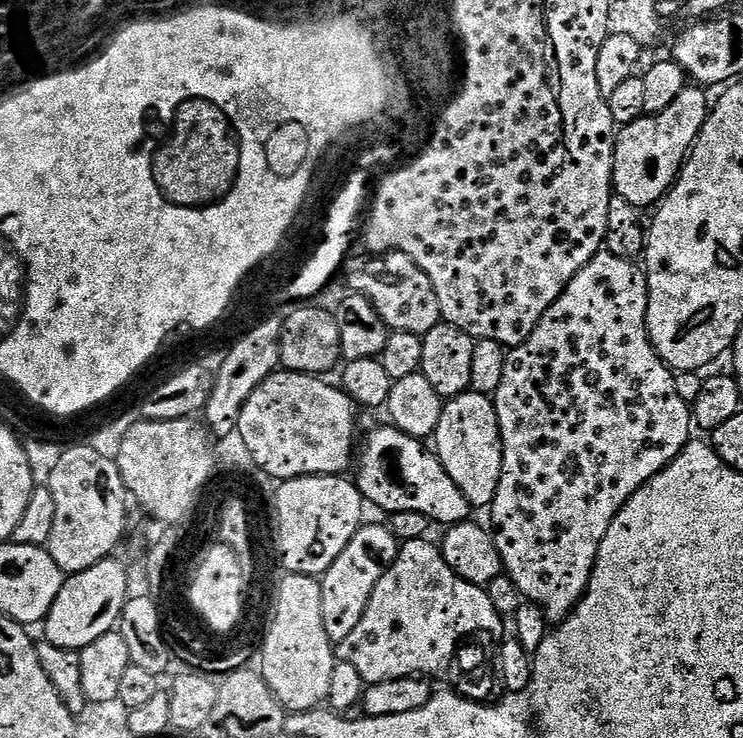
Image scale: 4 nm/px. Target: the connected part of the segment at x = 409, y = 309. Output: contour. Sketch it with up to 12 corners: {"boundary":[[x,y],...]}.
{"boundary":[[401,252],[349,259],[348,284],[394,332],[442,317],[430,278]]}

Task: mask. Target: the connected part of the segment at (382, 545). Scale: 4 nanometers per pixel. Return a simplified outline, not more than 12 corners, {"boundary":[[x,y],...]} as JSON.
{"boundary":[[365,523],[319,577],[322,626],[343,645],[396,560],[383,523]]}

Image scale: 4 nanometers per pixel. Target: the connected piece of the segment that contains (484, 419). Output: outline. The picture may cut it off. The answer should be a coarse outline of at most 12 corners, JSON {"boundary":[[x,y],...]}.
{"boundary":[[451,397],[436,457],[473,509],[496,497],[504,461],[493,397]]}

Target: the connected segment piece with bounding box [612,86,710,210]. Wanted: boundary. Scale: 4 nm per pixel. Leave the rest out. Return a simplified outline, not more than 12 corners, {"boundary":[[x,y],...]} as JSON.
{"boundary":[[700,86],[619,129],[612,186],[667,196],[708,117]]}

